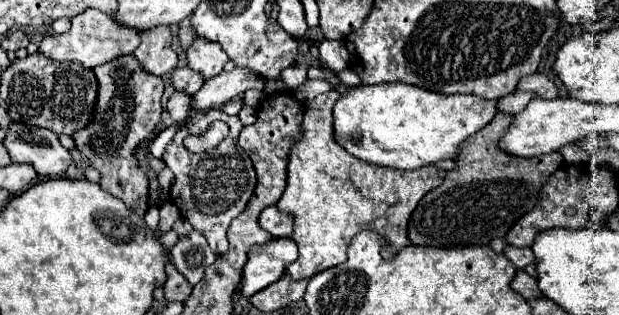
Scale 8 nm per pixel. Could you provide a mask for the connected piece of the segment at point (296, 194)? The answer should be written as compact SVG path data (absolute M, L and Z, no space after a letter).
M332 89L306 105L302 121L304 135L294 149L290 149L288 185L278 201L278 207L296 217L292 239L298 243L300 255L286 267L286 273L294 279L314 277L324 269L344 263L350 239L358 233L356 229L366 225L374 227L390 241L390 247L384 249L386 259L390 259L400 247L410 243L408 221L420 199L430 189L436 189L446 177L446 171L434 165L402 171L374 165L350 155L334 139L332 107L338 99L340 93Z

